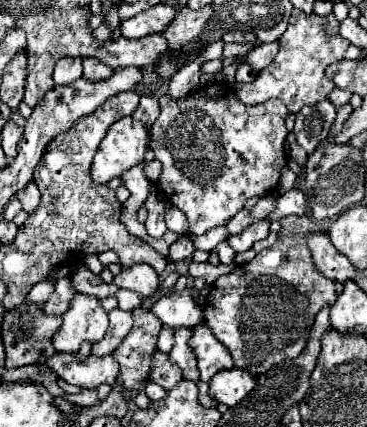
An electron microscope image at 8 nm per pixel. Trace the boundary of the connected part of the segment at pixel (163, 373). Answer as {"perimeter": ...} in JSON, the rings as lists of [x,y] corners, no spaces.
{"perimeter":[[[156,352],[154,354],[154,366],[150,366],[150,380],[160,384],[162,388],[170,390],[182,380],[182,372],[178,370],[178,366],[174,366],[168,360],[168,354]]]}

